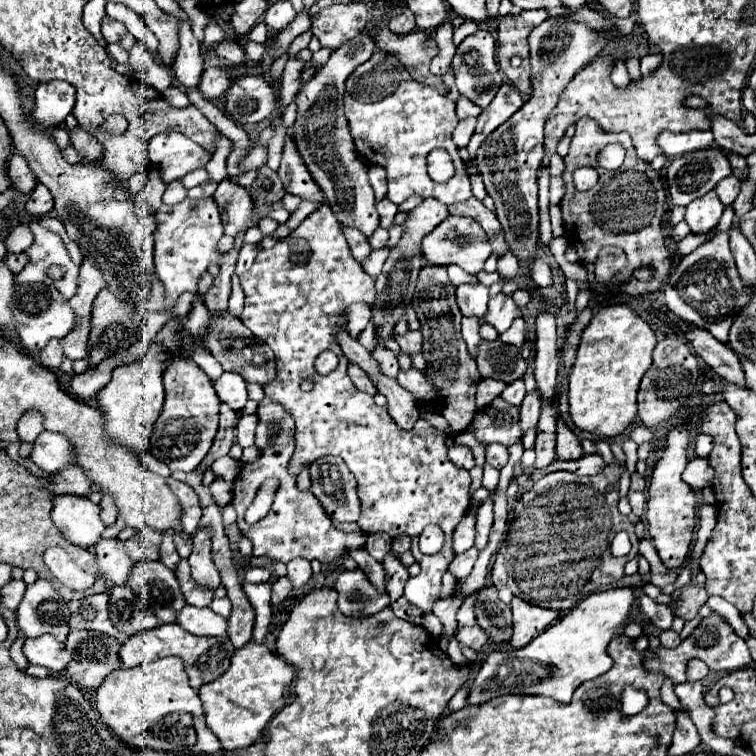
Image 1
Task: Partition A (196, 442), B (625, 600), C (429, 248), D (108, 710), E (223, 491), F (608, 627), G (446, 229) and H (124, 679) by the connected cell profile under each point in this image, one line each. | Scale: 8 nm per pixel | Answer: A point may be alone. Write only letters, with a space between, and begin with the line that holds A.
A
B F
C G
D H
E

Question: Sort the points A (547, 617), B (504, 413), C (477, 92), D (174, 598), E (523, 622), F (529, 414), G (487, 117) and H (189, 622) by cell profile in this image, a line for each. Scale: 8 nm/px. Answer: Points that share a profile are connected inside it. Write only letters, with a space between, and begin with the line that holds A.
A E
B
C
D
F
G
H

